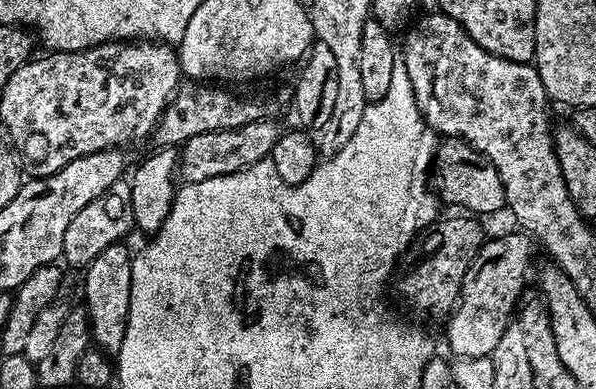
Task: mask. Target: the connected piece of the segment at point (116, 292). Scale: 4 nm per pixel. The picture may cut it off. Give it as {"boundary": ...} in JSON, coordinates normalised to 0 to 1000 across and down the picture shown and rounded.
{"boundary":[[[210,622],[186,627],[174,648],[166,648],[159,668],[153,668],[149,684],[141,686],[143,704],[143,776],[139,792],[149,815],[149,864],[154,887],[173,907],[195,915],[200,895],[206,895],[206,864],[213,864],[213,823],[220,802],[220,679],[223,676],[225,645],[215,643]]]}

